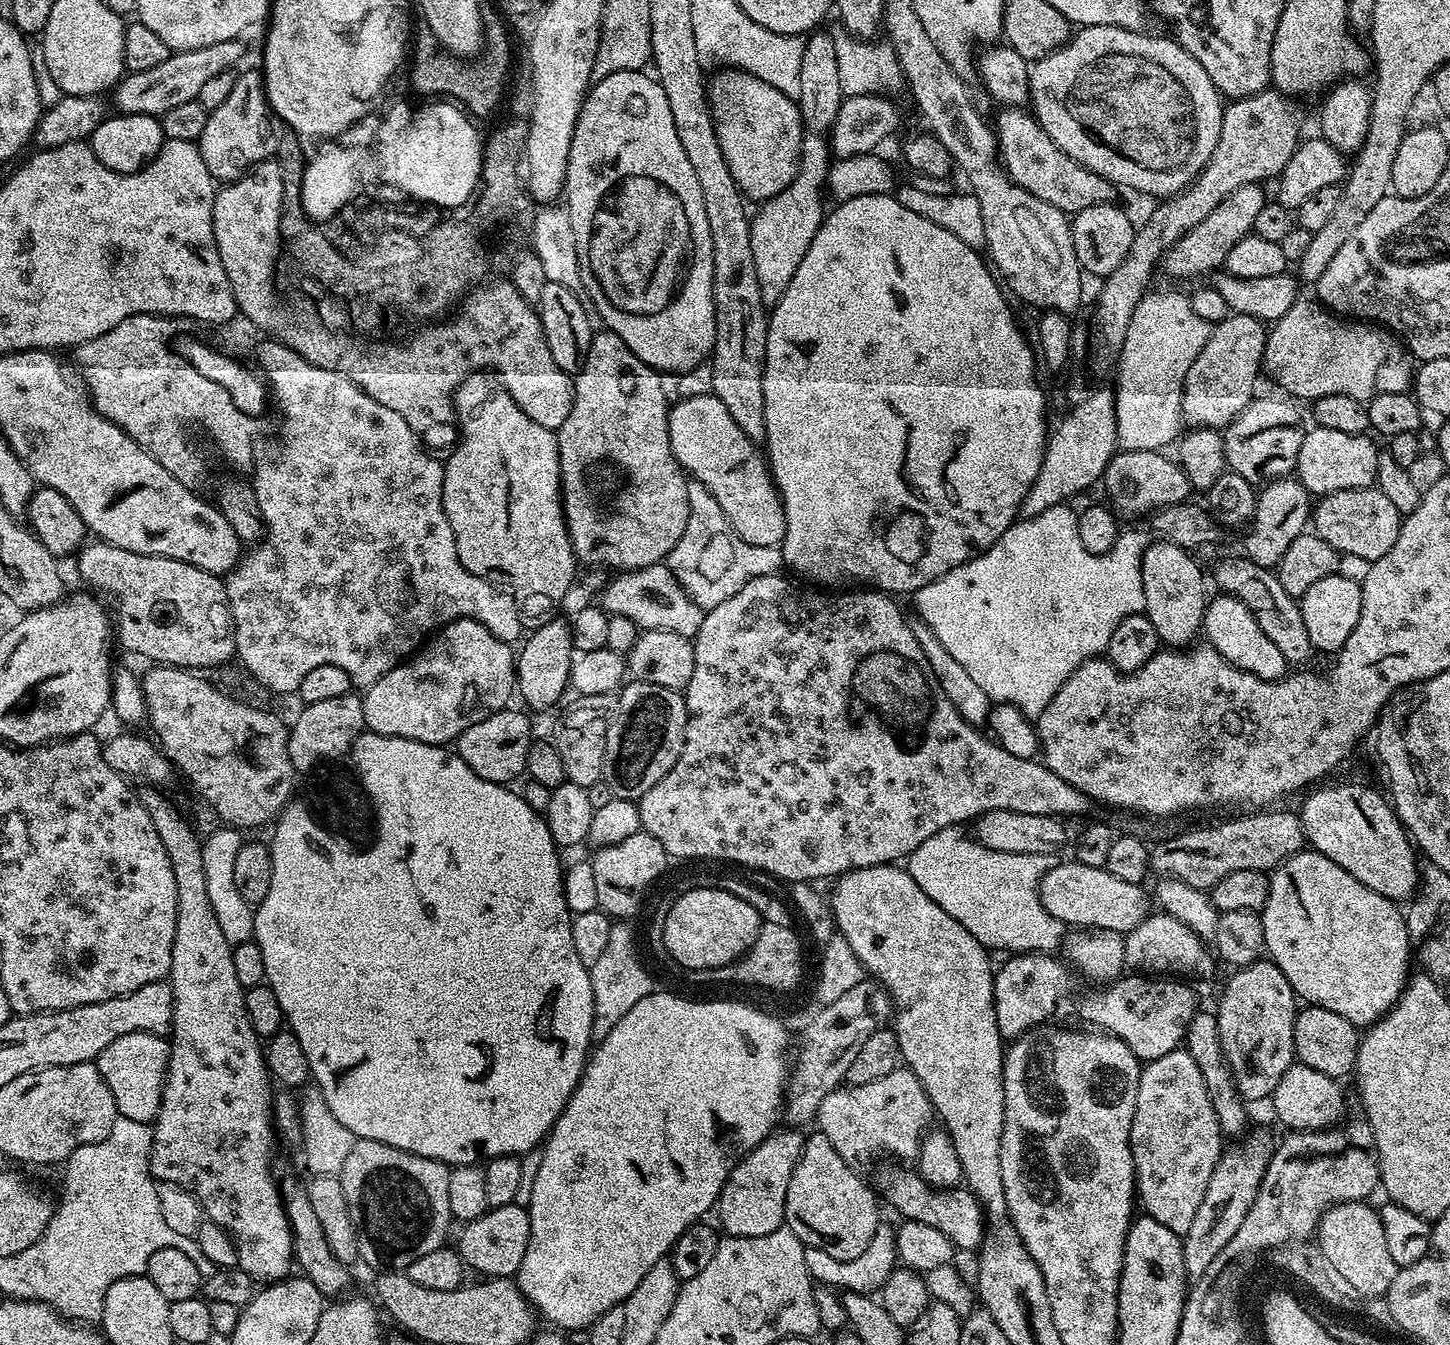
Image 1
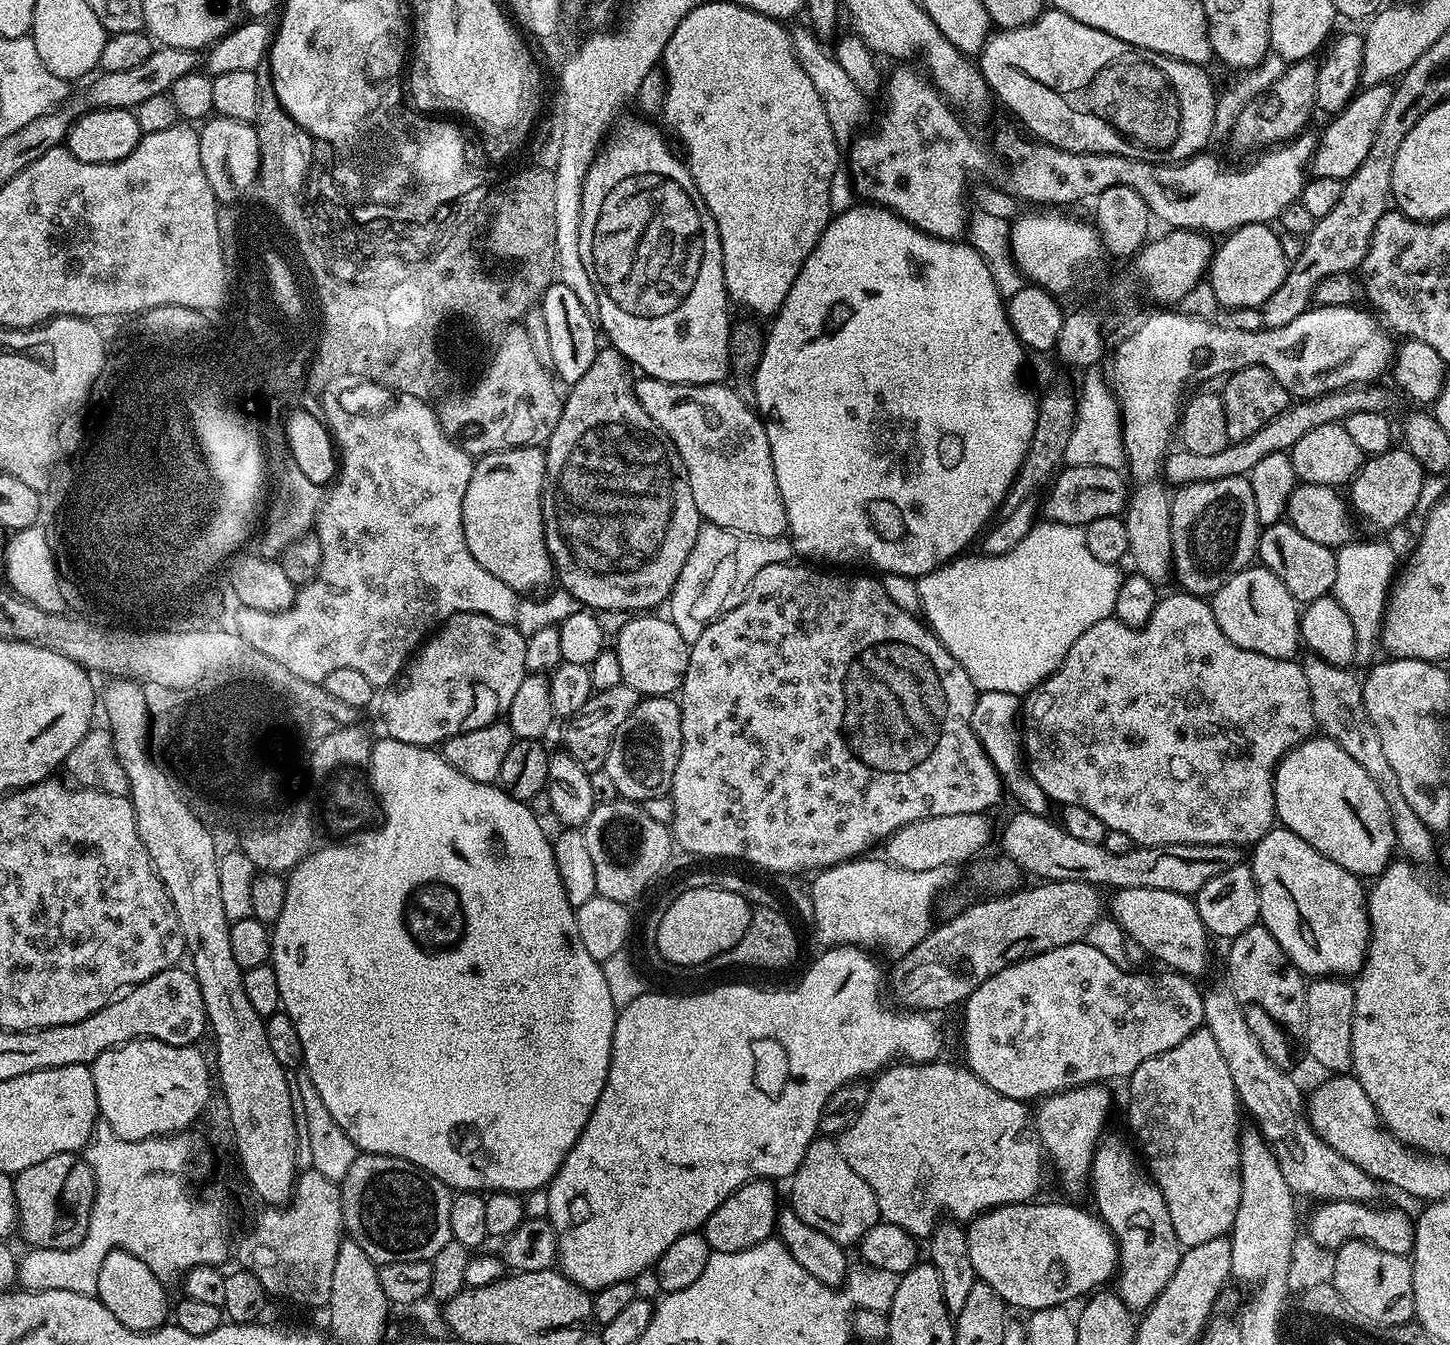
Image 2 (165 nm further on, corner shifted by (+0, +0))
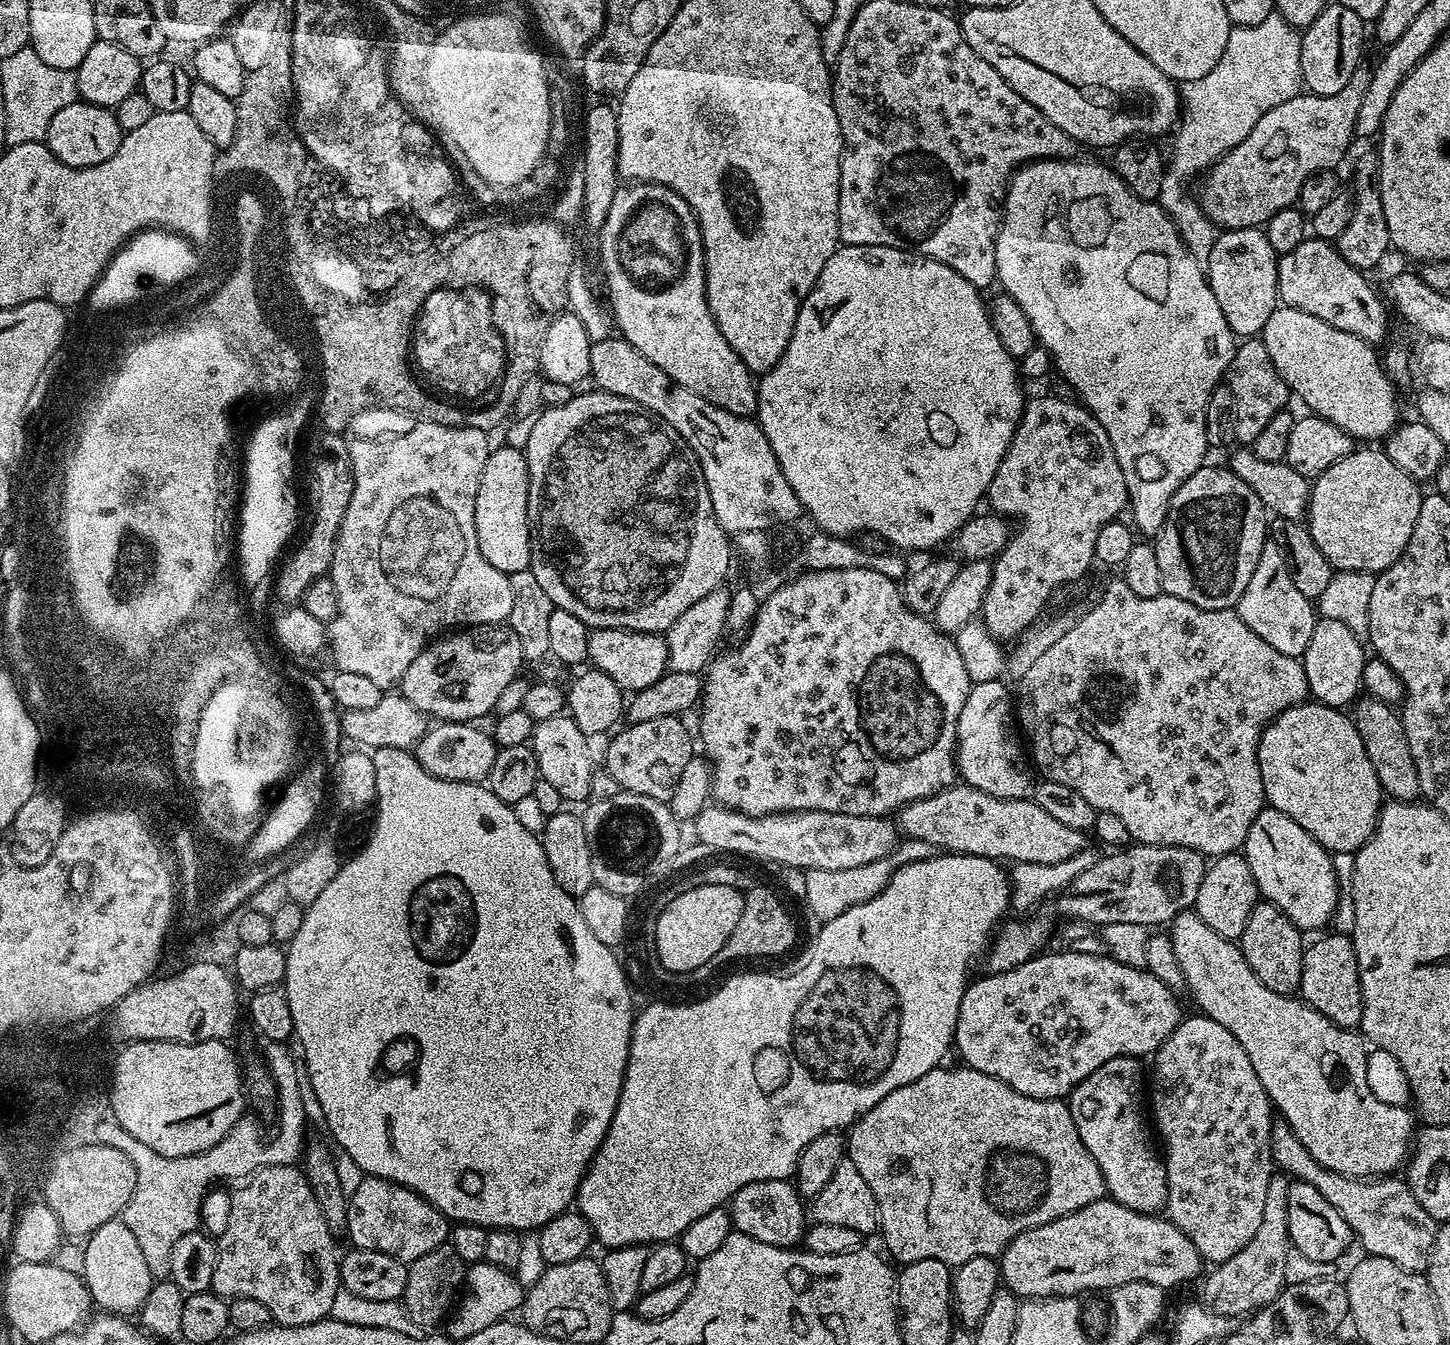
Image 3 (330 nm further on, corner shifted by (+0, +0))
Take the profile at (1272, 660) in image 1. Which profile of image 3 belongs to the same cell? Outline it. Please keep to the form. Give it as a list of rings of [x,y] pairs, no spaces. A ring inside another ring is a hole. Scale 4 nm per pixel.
[[[1271,542],[1265,543],[1258,558],[1258,566],[1254,566],[1254,575],[1234,610],[1242,622],[1246,622],[1246,626],[1250,626],[1258,638],[1262,638],[1262,642],[1274,646],[1274,650],[1282,654],[1297,658],[1303,657],[1306,646],[1310,646],[1310,634],[1314,634],[1318,619],[1313,601],[1295,588],[1294,578],[1290,578],[1290,570],[1286,566],[1286,558],[1282,558],[1282,550],[1278,550],[1278,546]]]

